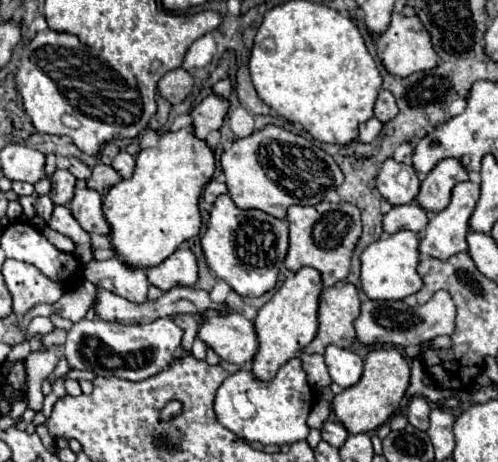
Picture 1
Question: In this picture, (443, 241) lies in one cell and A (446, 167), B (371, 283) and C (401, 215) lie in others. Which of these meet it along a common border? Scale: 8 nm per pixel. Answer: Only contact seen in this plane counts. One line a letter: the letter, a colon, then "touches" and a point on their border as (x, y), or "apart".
A: touches (451, 194)
B: touches (418, 245)
C: touches (426, 226)

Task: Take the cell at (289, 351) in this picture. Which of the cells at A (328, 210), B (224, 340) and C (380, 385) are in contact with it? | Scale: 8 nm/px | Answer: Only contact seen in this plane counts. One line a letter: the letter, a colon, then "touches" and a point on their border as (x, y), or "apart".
A: touches (311, 267)
B: touches (256, 344)
C: apart

